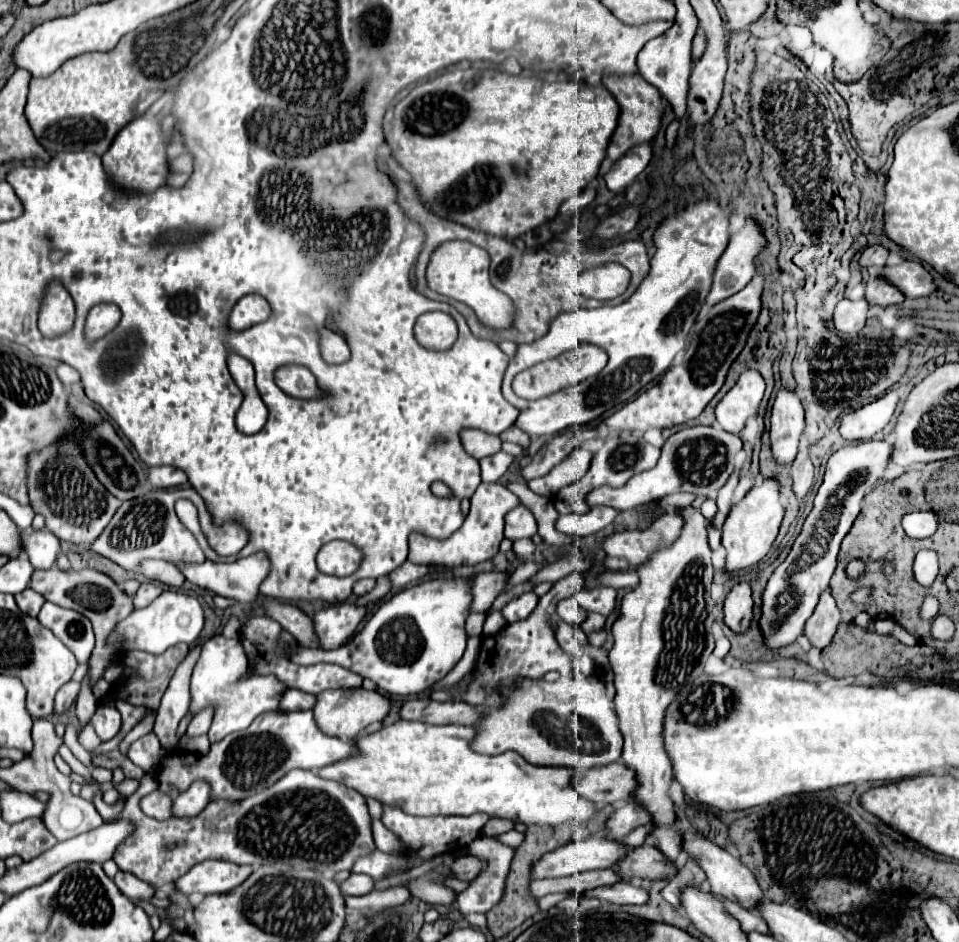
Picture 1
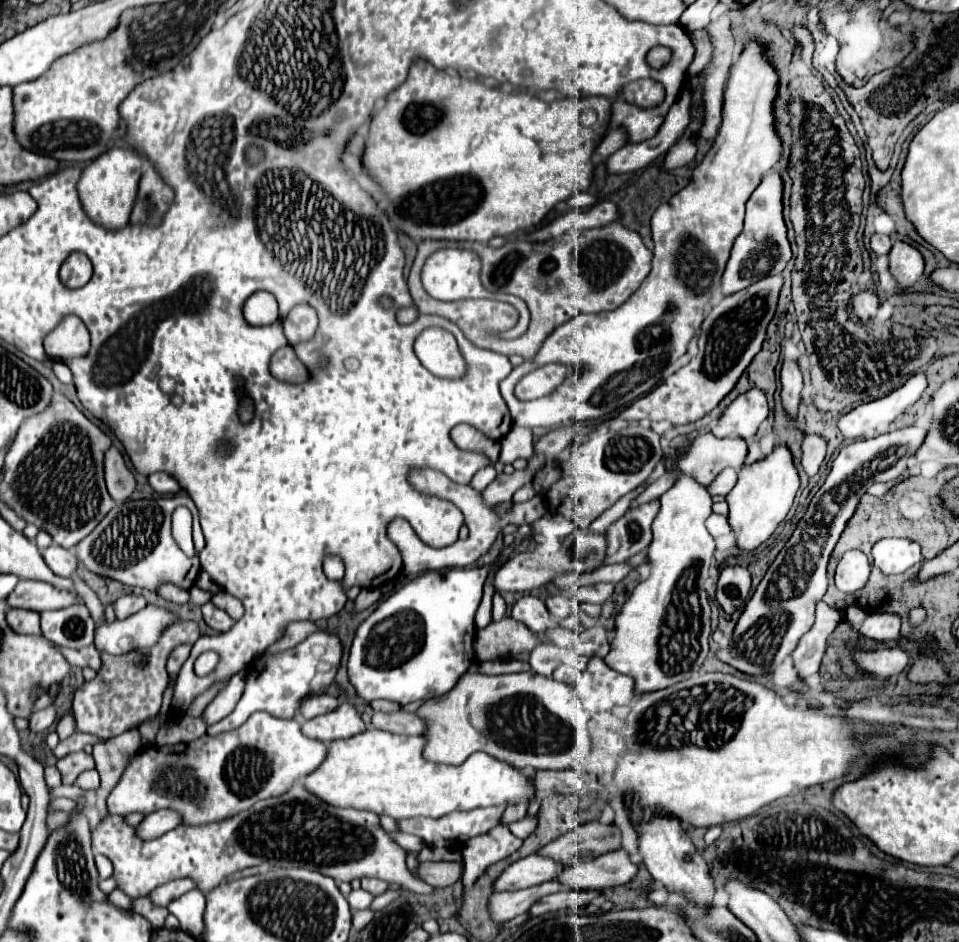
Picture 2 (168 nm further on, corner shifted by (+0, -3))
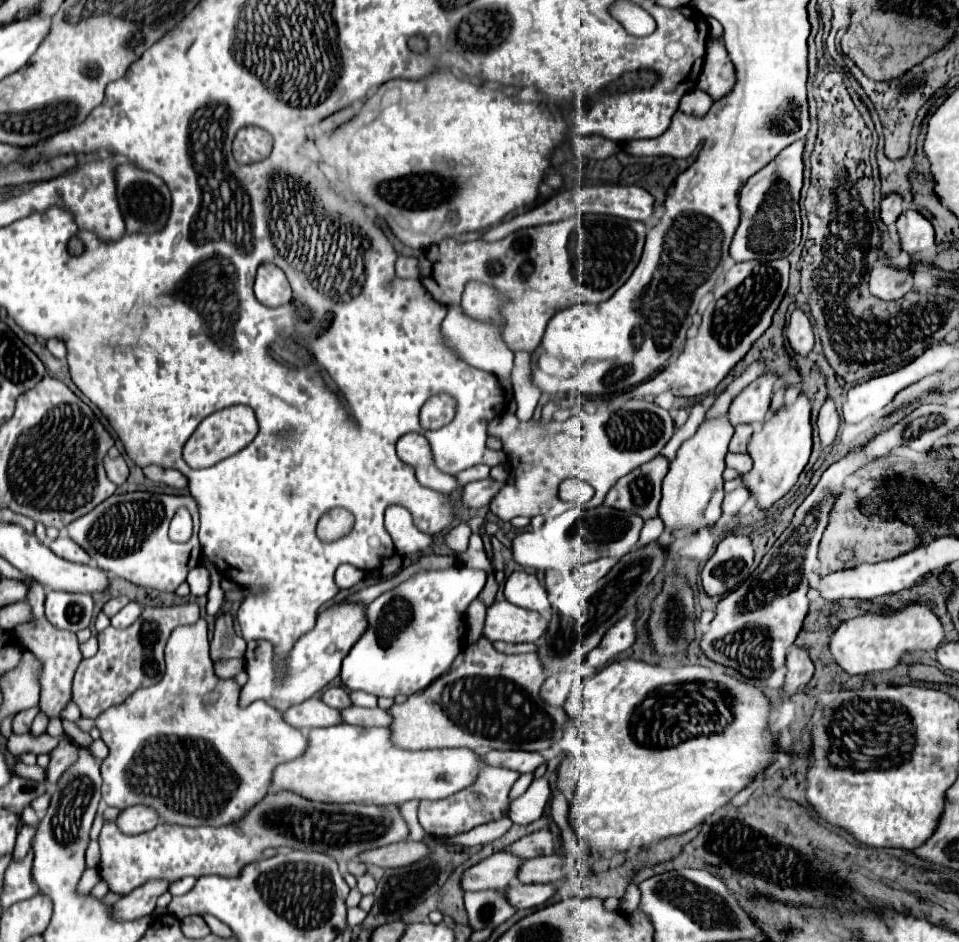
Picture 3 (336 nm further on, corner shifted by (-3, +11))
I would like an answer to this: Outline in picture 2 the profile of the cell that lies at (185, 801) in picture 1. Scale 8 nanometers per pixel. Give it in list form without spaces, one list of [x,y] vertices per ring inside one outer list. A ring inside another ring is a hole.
[[[157,810],[157,812],[145,816],[145,820],[137,826],[137,834],[143,840],[153,840],[153,838],[159,838],[161,834],[177,828],[179,824],[183,824],[183,820],[181,820],[181,816],[177,812]]]

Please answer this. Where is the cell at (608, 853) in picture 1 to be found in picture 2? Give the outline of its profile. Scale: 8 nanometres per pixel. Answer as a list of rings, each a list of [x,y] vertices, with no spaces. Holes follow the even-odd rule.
[[[533,854],[527,858],[517,860],[511,864],[495,882],[495,890],[519,890],[519,888],[529,888],[537,886],[547,880],[555,880],[567,866],[553,860],[545,858],[541,854]]]

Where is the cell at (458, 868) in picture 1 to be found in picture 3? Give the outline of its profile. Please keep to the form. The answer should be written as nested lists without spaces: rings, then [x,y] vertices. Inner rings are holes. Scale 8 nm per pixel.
[[[404,840],[400,844],[388,844],[384,848],[376,848],[374,852],[362,852],[358,860],[364,864],[376,864],[380,868],[400,868],[416,860],[422,860],[426,856],[428,856],[428,848],[424,842]]]

